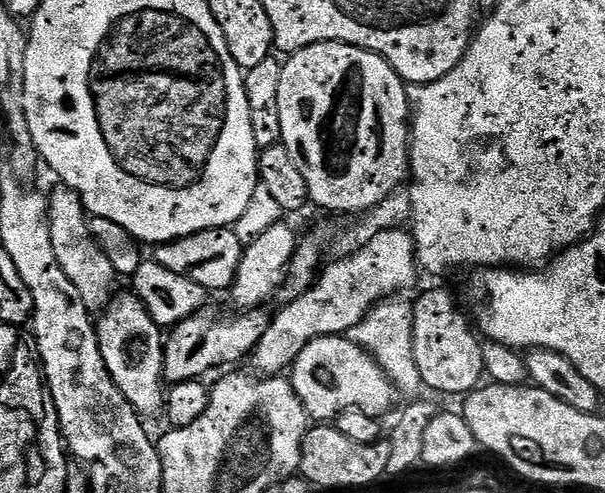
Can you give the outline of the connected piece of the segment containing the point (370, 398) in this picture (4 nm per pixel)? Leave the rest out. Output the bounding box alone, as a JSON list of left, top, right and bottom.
[292,337,394,420]

